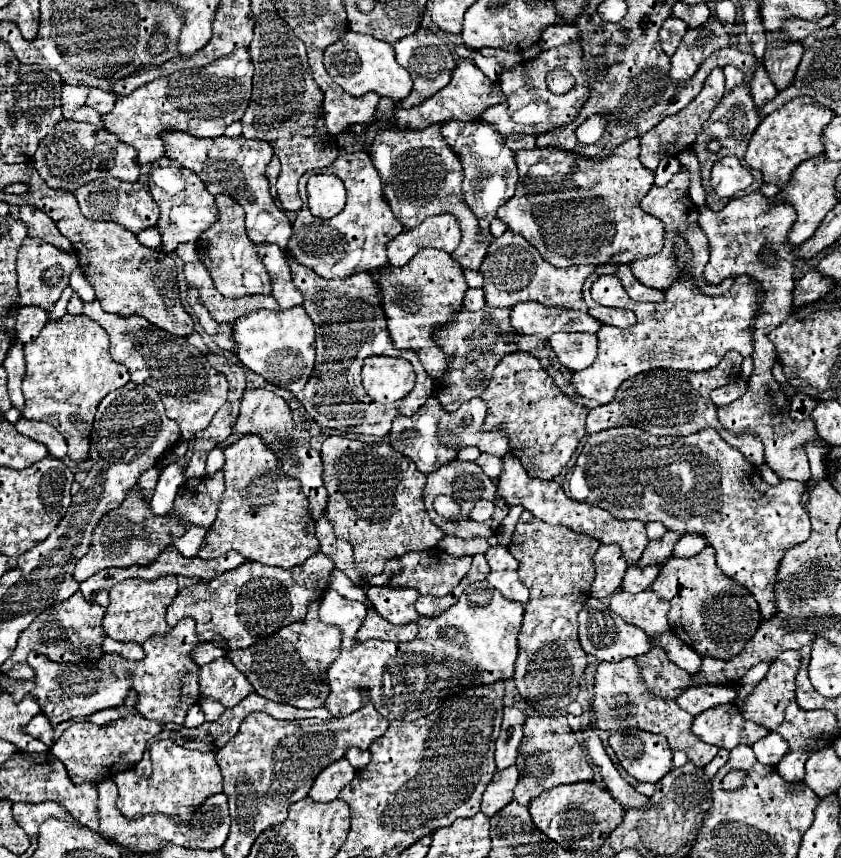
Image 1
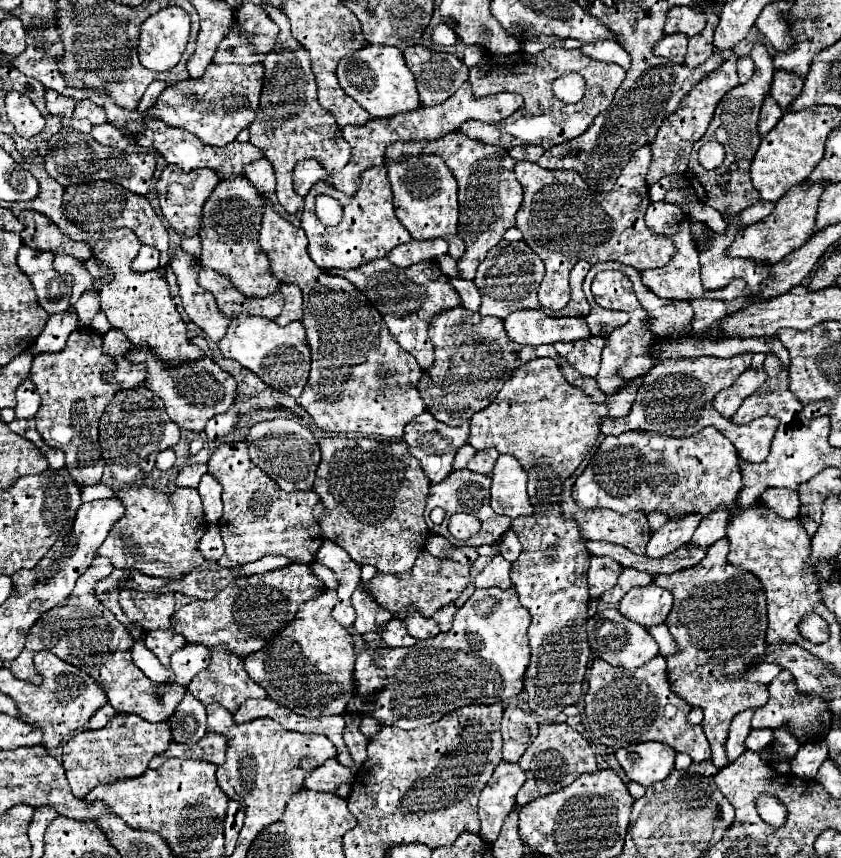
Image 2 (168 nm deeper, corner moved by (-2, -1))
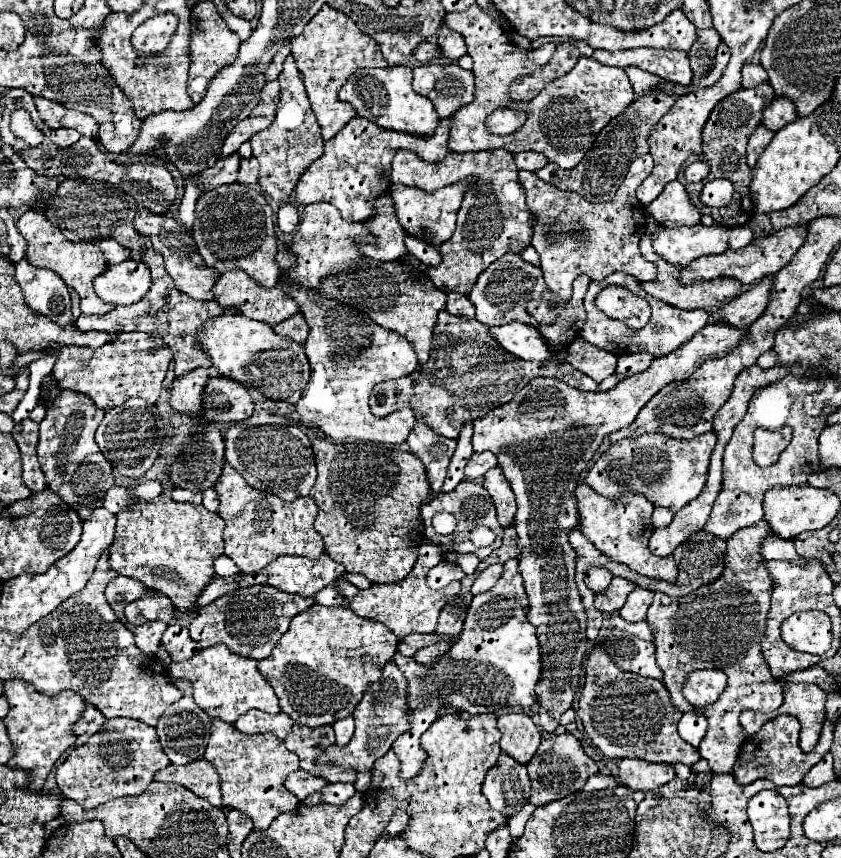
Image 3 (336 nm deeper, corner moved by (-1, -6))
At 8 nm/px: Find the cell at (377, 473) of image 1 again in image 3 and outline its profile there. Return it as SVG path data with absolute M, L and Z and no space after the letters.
M314 440L312 450L318 466L318 480L310 490L310 498L318 506L314 528L322 536L326 552L340 562L346 572L364 574L370 582L404 580L416 564L420 542L424 542L420 506L430 494L430 482L426 478L424 464L412 452L370 442L336 444L330 440Z

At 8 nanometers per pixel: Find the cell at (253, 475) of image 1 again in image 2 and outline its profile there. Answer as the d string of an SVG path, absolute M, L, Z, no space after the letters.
M245 441L221 443L207 467L223 487L223 515L217 521L225 541L225 555L219 559L221 567L237 567L265 555L285 555L305 565L315 561L323 541L319 523L313 515L313 507L319 503L315 491L281 491L273 479L251 465Z

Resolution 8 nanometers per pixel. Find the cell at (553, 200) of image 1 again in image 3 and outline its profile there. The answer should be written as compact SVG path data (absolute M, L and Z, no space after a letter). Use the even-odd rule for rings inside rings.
M644 154L630 164L630 170L620 184L616 196L606 204L592 204L576 192L562 192L556 186L540 180L534 172L520 170L520 184L526 190L526 206L532 212L532 246L540 256L540 268L546 286L560 302L568 302L572 296L572 282L578 274L588 274L592 280L604 280L612 272L632 274L638 282L656 280L656 264L648 262L640 250L638 242L646 226L646 208L636 198L636 188L652 172L652 156ZM576 222L588 226L588 246L580 246L572 238Z

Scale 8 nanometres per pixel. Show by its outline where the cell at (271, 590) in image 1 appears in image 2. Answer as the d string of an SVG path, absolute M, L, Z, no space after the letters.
M293 563L285 569L269 571L265 575L241 577L229 583L221 593L217 593L211 601L193 601L179 611L175 611L171 629L181 633L187 641L215 647L225 645L235 655L247 657L249 653L259 651L273 635L283 631L299 609L309 599L315 599L325 591L325 585L309 573L309 565Z

